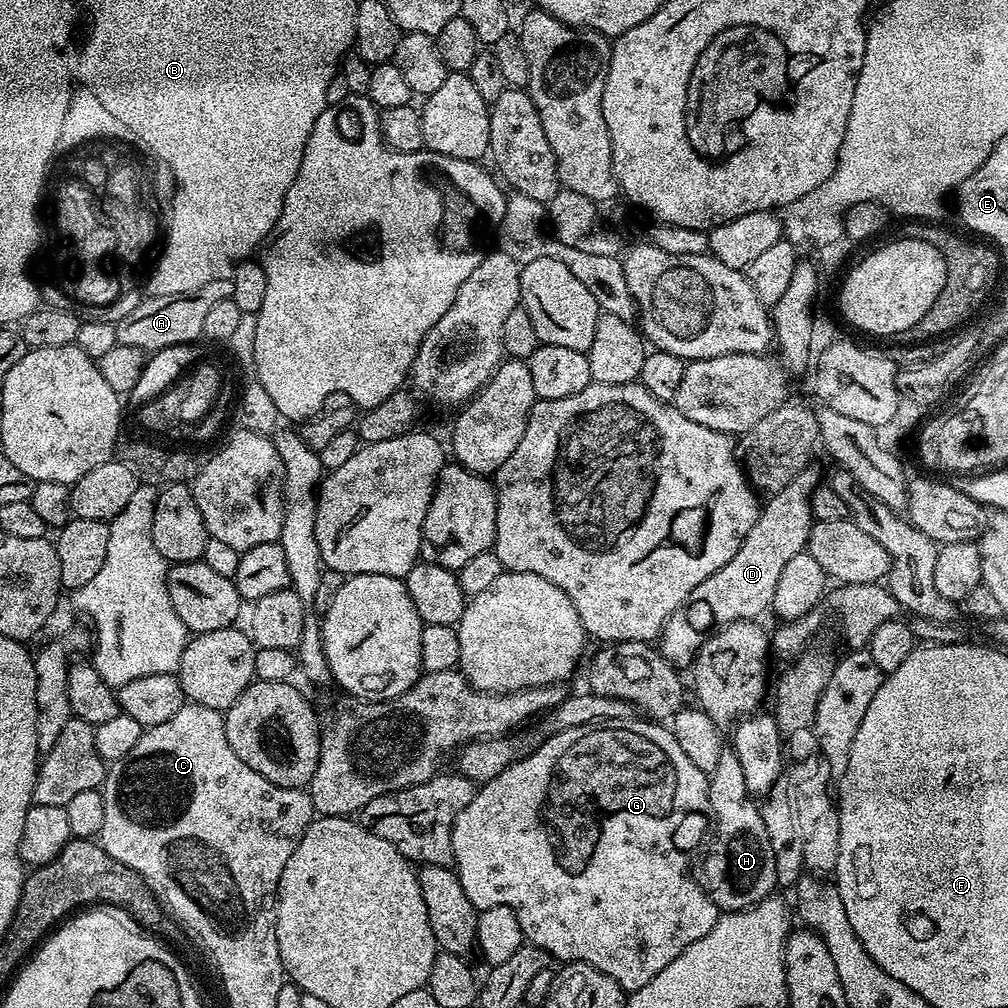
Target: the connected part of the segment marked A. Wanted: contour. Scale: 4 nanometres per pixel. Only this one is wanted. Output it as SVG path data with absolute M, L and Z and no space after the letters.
M215 280L206 282L206 286L198 286L198 290L190 290L190 294L170 294L169 296L145 295L121 320L115 321L117 344L138 346L149 354L156 353L164 347L190 344L199 341L212 311L219 304L228 304L234 294L234 282Z

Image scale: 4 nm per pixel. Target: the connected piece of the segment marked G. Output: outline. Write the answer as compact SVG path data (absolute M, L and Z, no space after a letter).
M633 718L567 728L535 745L531 752L521 755L489 784L479 785L470 806L466 806L466 810L462 810L452 823L454 871L462 882L462 890L466 890L466 898L470 898L475 908L510 906L518 918L518 926L522 926L525 941L547 952L553 961L589 964L614 978L625 993L637 992L646 986L646 982L650 982L650 978L654 978L654 974L658 974L658 970L666 970L666 966L670 966L670 962L674 962L674 958L678 958L690 942L698 942L698 938L710 934L722 915L720 907L704 891L701 881L692 880L688 873L688 852L705 843L710 828L708 778L709 773L698 770L698 766L686 758L682 746L674 742L671 727L663 723Z

